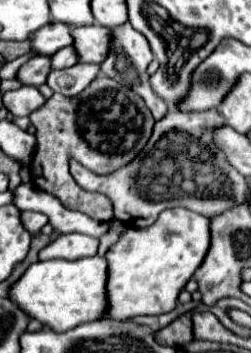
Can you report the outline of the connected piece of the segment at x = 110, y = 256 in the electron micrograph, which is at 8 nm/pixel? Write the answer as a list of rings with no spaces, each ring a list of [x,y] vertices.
[[[167,208],[161,212],[155,224],[143,230],[127,230],[107,252],[107,264],[109,264],[109,278],[107,278],[107,312],[103,318],[109,320],[131,320],[135,316],[159,316],[167,314],[175,308],[177,296],[187,284],[187,280],[193,276],[193,272],[199,268],[201,260],[205,258],[205,252],[209,248],[209,218],[197,212],[191,212],[187,208]]]

